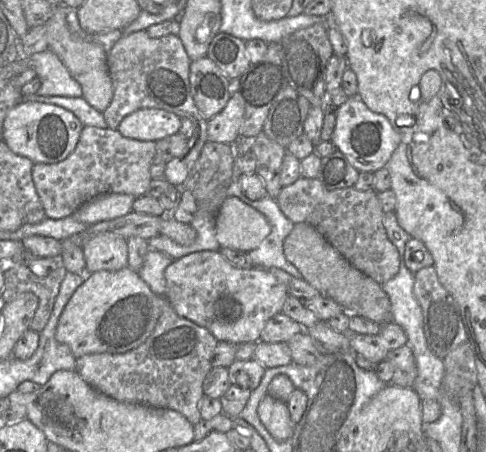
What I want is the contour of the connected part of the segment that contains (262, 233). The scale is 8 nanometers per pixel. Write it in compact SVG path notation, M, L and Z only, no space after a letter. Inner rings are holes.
M237 197L224 200L215 221L216 238L221 248L249 252L271 232L266 217Z

